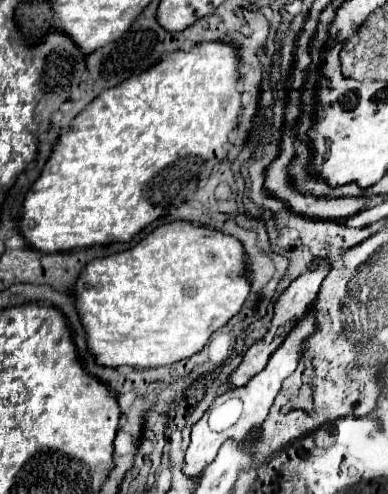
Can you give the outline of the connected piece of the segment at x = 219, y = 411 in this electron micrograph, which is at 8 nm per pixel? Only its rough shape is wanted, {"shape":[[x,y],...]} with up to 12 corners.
{"shape":[[313,311],[245,387],[225,391],[191,429],[185,477],[227,439],[263,423],[315,331]]}

